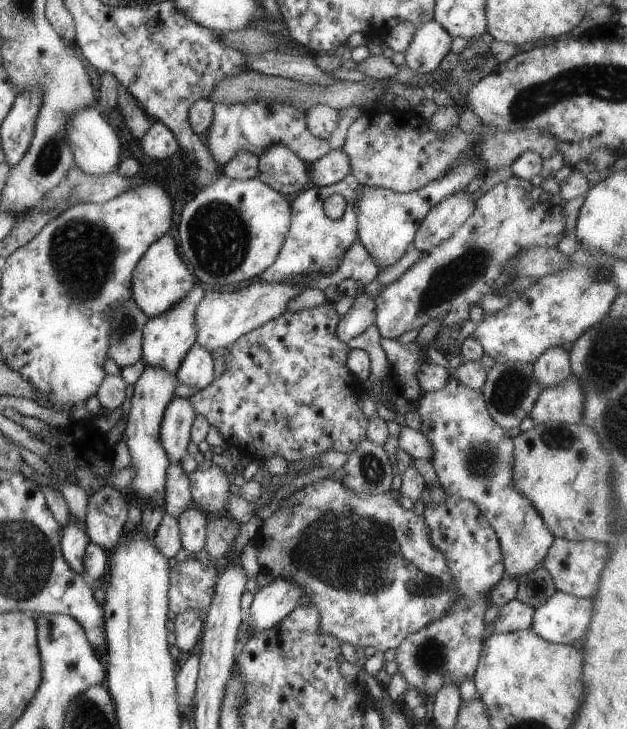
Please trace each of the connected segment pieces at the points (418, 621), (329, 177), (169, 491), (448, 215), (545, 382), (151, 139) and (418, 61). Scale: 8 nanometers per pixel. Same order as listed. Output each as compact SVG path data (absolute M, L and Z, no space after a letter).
M334 478L316 480L300 490L294 490L290 496L282 499L278 510L274 510L266 520L262 522L258 535L255 538L258 549L258 564L263 572L269 572L274 578L281 577L290 583L301 587L304 599L308 604L314 606L319 615L319 630L322 635L334 638L338 643L350 644L351 646L366 649L376 649L377 656L389 649L396 649L410 634L430 625L440 617L443 617L453 602L455 587L453 579L448 571L445 556L442 555L431 542L430 528L425 522L425 517L416 514L412 509L403 508L395 495L395 491L387 491L372 495L369 493L356 493L347 488L342 481Z
M332 150L310 164L309 180L316 187L334 185L351 173L349 159L342 150Z
M169 464L165 485L165 512L178 518L193 505L187 474L181 464Z
M469 189L447 197L436 204L418 228L414 246L422 253L433 250L459 232L462 224L472 215L475 204Z
M562 346L546 350L533 365L533 380L542 390L560 385L572 375L569 354Z
M153 120L150 129L144 134L140 142L146 158L150 157L154 160L170 158L181 149L172 130L157 120Z
M435 19L426 22L402 52L407 68L416 73L436 72L443 57L451 50L453 39Z

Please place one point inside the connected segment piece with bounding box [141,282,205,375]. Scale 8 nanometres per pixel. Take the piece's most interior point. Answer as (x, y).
(167, 339)

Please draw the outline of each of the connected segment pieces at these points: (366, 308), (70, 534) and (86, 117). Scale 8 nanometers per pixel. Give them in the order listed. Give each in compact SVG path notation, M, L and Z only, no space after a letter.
M357 294L350 306L350 310L341 316L337 336L340 341L348 343L360 334L363 334L372 324L375 324L376 304L368 294Z
M71 517L70 523L62 530L61 550L66 563L78 575L84 575L84 556L90 542L85 524Z
M97 105L77 111L74 117L69 119L67 140L74 152L76 167L80 168L85 174L102 177L117 171L121 164L120 138L114 132L112 126L102 118Z

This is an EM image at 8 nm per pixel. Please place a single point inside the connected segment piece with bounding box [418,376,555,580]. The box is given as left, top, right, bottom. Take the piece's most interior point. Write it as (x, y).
(473, 458)

